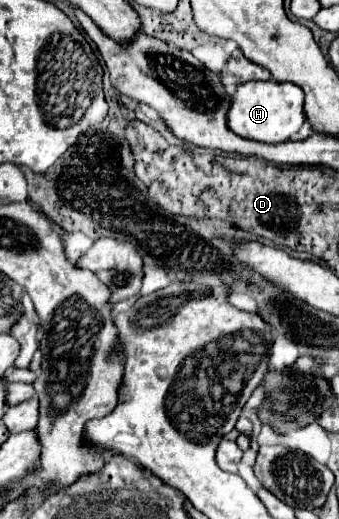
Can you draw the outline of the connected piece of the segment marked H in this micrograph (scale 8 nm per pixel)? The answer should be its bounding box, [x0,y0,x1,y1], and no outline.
[227,79,305,143]

